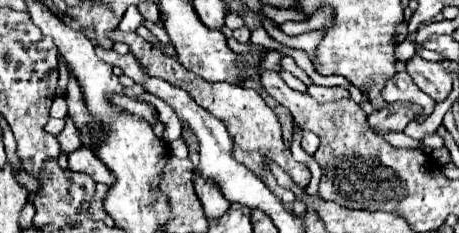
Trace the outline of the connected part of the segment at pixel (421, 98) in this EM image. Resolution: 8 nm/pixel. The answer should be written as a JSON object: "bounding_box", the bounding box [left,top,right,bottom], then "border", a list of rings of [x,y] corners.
{"bounding_box":[382,72,436,123],"border":[[[396,72],[394,74],[396,78],[394,80],[388,80],[386,82],[386,88],[382,92],[382,98],[388,100],[388,104],[392,102],[400,102],[400,100],[410,100],[410,102],[416,102],[418,106],[422,106],[424,112],[421,118],[419,118],[419,123],[422,123],[434,112],[434,106],[436,102],[424,94],[414,82],[412,78],[406,74],[406,72]]]}

